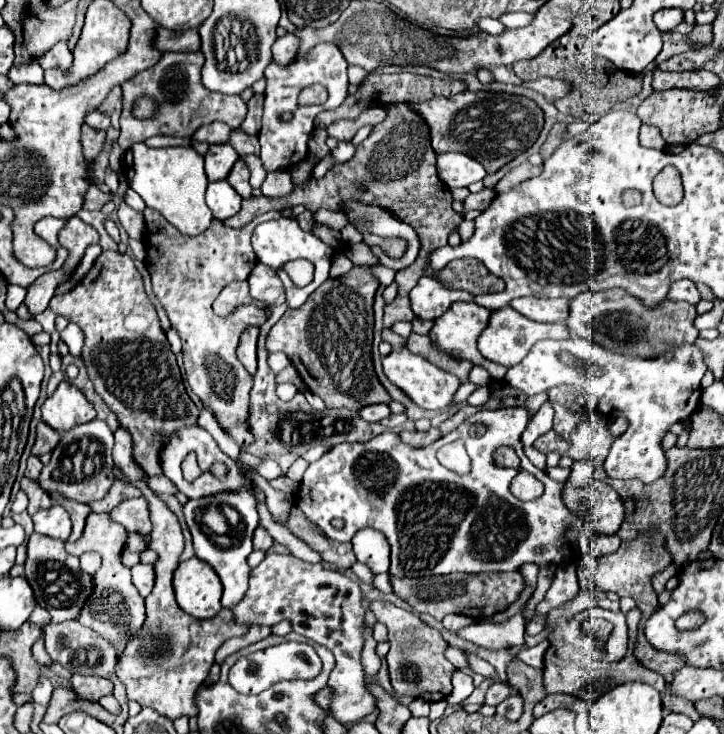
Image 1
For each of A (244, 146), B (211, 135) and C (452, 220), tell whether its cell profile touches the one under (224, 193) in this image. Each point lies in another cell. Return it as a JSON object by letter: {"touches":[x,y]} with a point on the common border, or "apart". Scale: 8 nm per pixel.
{"A":"apart","B":"apart","C":{"touches":[235,213]}}

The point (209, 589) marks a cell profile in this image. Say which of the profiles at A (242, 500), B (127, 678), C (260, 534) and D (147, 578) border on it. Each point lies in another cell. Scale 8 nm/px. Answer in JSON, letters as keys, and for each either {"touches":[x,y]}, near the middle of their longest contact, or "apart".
{"A":{"touches":[216,575]},"B":{"touches":[180,606]},"C":"apart","D":"apart"}

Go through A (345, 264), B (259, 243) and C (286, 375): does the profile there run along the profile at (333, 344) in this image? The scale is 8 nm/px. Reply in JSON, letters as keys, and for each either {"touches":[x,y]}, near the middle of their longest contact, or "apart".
{"A":{"touches":[342,274]},"B":{"touches":[308,296]},"C":{"touches":[300,375]}}

